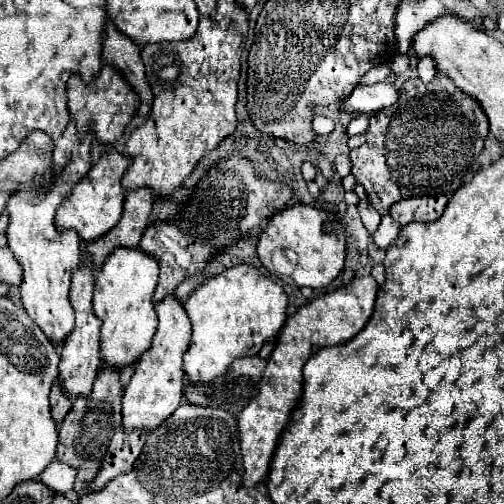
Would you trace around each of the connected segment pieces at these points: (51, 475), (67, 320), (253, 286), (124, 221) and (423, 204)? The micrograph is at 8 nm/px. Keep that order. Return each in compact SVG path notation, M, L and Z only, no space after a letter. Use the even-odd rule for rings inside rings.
M53 460L49 464L49 468L45 468L43 474L39 474L39 480L43 484L47 484L51 490L65 494L65 492L73 490L73 484L77 480L77 470L73 470L69 464L65 464L61 460Z
M71 118L63 134L55 140L51 178L47 182L41 182L39 186L17 184L17 190L11 192L7 200L7 246L23 266L23 284L19 286L21 302L29 318L33 318L33 322L37 322L53 342L65 340L75 324L75 312L69 302L69 286L71 274L75 272L81 254L79 234L73 228L59 230L55 226L55 210L61 198L65 198L65 192L69 192L69 188L77 184L79 176L85 176L85 172L91 168L91 144L95 140L91 126L93 124L89 124L89 130L81 140L77 122Z
M249 264L227 268L209 278L195 288L183 306L193 326L191 344L183 356L183 370L191 386L211 384L227 372L235 358L255 356L263 342L273 338L287 320L287 294L283 288Z
M137 188L127 192L125 204L123 204L123 216L117 222L117 226L87 246L87 252L91 254L97 270L101 268L103 260L109 256L113 248L139 244L149 224L153 202L155 202L155 196L149 188Z
M409 196L405 200L399 200L391 206L389 216L399 222L401 226L409 222L435 222L441 218L443 210L447 206L447 196Z

